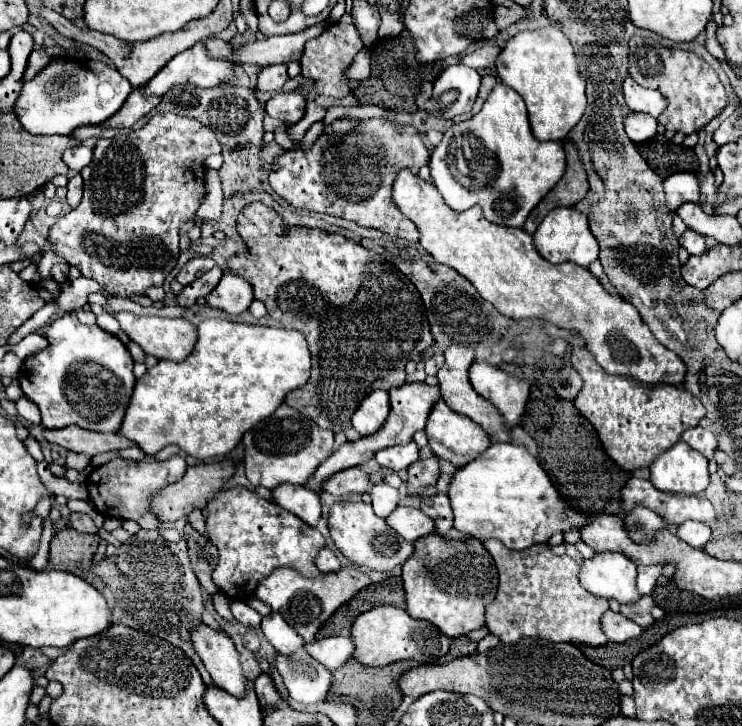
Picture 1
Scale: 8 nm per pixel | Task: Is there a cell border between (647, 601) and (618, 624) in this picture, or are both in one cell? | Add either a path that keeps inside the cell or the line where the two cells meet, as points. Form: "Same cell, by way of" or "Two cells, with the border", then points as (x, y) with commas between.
Two cells, with the border (620, 613), (623, 614), (623, 616), (626, 616), (627, 618), (633, 620), (633, 622), (639, 624), (641, 628), (644, 628), (644, 630)

